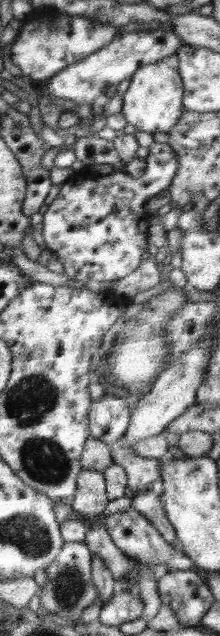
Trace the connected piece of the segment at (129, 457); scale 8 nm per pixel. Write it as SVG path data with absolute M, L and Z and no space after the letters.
M117 444L109 446L112 451L112 461L123 466L128 474L129 493L149 491L152 484L161 479L162 467L159 460L141 457L131 449Z

